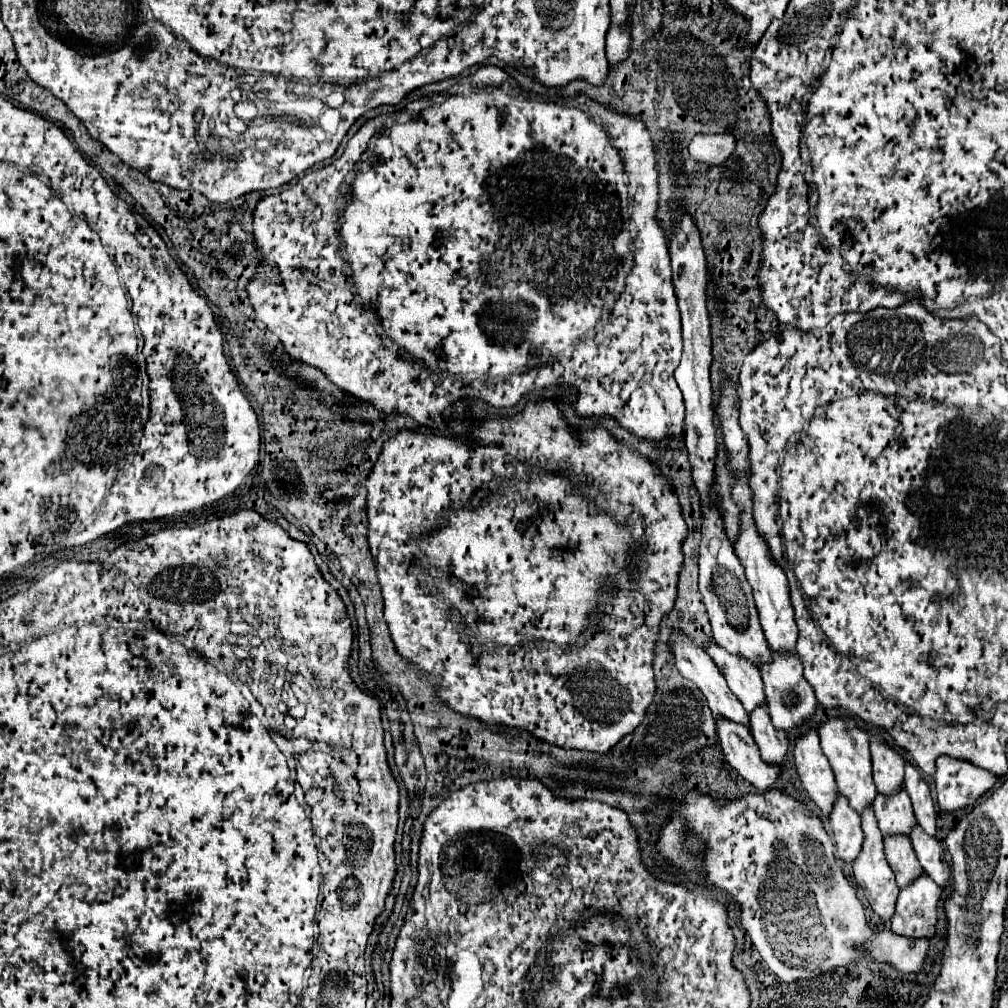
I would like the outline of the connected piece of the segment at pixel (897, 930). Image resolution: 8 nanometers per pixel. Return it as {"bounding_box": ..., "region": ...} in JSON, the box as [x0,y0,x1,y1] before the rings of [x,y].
{"bounding_box":[891,874,941,940],"region":[[[923,874],[915,886],[899,892],[895,918],[891,920],[891,932],[913,940],[933,938],[939,920],[941,888]]]}

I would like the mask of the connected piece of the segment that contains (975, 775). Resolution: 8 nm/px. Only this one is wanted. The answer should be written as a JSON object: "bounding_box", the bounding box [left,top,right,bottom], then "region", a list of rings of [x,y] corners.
{"bounding_box":[935,756,997,812],"region":[[[947,756],[939,758],[937,772],[935,772],[935,786],[937,786],[937,802],[939,808],[945,812],[957,812],[975,804],[985,792],[995,786],[997,778],[979,768],[971,766],[969,762],[951,760]]]}

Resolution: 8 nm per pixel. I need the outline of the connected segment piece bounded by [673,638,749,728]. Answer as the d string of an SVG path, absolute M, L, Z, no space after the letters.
M673 638L675 642L675 648L673 648L673 654L675 654L675 664L679 666L679 672L693 680L699 690L703 692L703 696L707 698L707 704L711 708L711 714L715 720L723 718L723 720L729 720L729 722L737 722L737 724L743 724L745 728L749 728L749 714L743 710L743 706L739 706L739 700L735 698L735 694L729 690L723 674L719 672L719 668L715 666L715 662L711 660L711 656L705 652L705 650L699 650L699 646L691 646L691 642L687 642L687 638Z

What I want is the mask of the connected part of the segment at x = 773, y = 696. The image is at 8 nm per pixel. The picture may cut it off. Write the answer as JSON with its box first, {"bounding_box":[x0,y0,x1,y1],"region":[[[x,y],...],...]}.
{"bounding_box":[761,654,817,732],"region":[[[775,654],[775,662],[771,662],[771,666],[763,666],[761,678],[765,682],[767,712],[777,730],[791,732],[793,728],[811,720],[811,716],[817,710],[817,700],[815,700],[815,694],[813,694],[809,682],[803,676],[803,664],[799,662],[797,654],[787,654],[787,658]]]}

